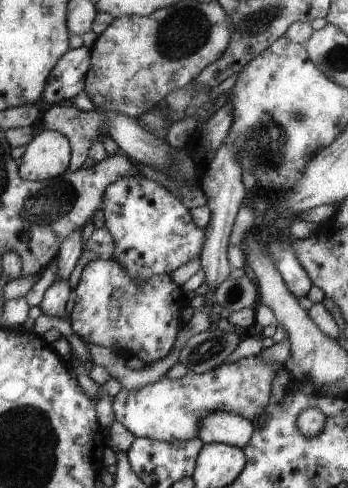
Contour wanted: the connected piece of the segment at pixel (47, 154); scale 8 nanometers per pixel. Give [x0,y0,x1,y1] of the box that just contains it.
[21,129,72,182]

